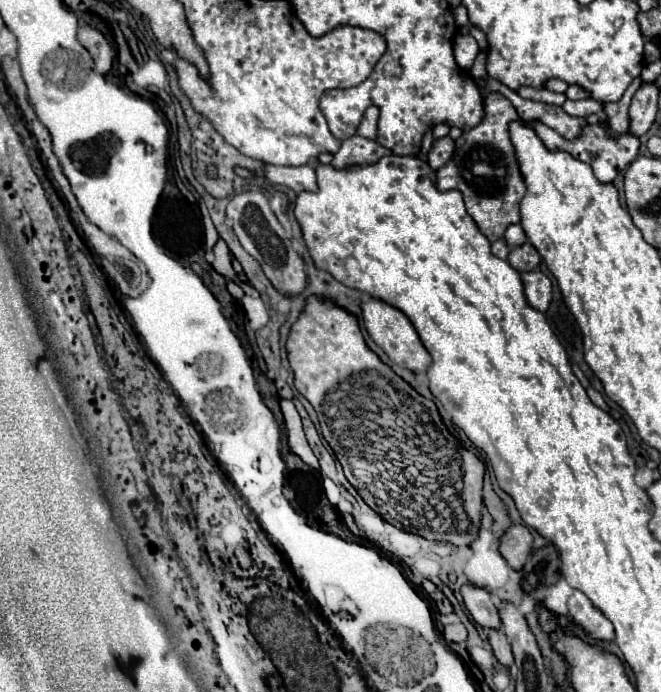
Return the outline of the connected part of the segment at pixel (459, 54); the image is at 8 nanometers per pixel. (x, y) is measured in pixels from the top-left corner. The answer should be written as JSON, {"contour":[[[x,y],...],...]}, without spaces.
{"contour":[[[458,34],[456,40],[454,40],[454,58],[456,58],[456,64],[462,70],[470,70],[476,54],[478,54],[476,40],[470,34],[466,34],[466,36]]]}

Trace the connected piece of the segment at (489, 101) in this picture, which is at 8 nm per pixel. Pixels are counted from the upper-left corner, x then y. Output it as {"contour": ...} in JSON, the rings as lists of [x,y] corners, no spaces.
{"contour":[[[490,92],[486,96],[482,122],[476,124],[472,130],[462,132],[462,136],[456,140],[454,156],[440,170],[436,170],[436,188],[444,192],[460,190],[468,214],[490,242],[502,238],[510,224],[520,222],[518,208],[524,196],[524,180],[508,134],[508,124],[514,120],[520,118],[510,100],[506,100],[498,92]]]}

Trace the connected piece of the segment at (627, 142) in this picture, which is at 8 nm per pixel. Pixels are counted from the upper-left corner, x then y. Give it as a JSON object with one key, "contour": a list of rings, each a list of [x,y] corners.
{"contour":[[[528,122],[526,126],[532,128],[538,134],[538,138],[544,142],[544,146],[548,150],[552,150],[552,152],[564,150],[564,152],[572,154],[576,160],[586,162],[588,166],[592,166],[598,182],[602,182],[602,184],[610,184],[638,156],[640,142],[638,142],[636,136],[632,136],[632,134],[614,134],[614,136],[610,136],[610,134],[606,134],[606,130],[600,124],[588,124],[588,126],[584,126],[584,130],[574,140],[562,138],[558,132],[554,132],[552,128],[544,126],[542,122]]]}

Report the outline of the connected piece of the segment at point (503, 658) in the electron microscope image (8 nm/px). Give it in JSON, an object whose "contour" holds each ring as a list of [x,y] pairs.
{"contour":[[[488,630],[488,642],[490,642],[498,662],[508,668],[512,664],[512,650],[510,650],[510,642],[508,642],[506,634],[502,630]]]}

